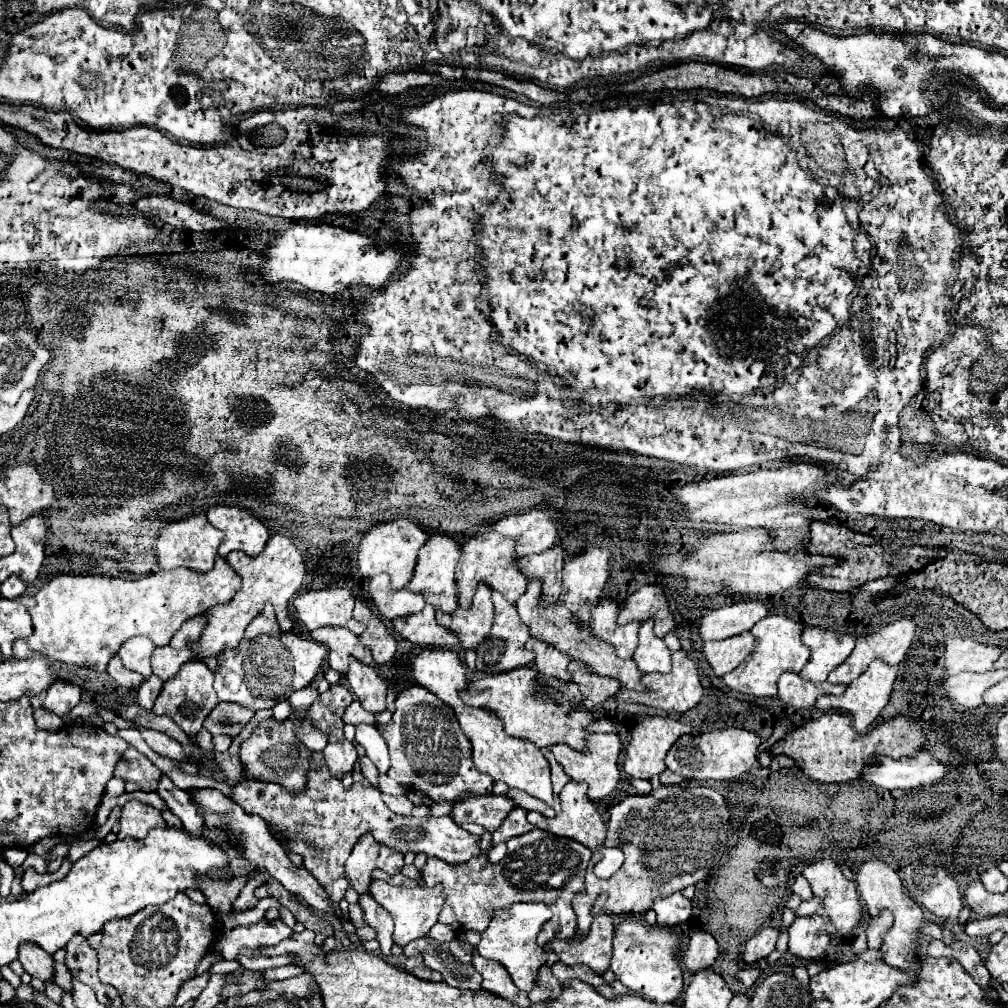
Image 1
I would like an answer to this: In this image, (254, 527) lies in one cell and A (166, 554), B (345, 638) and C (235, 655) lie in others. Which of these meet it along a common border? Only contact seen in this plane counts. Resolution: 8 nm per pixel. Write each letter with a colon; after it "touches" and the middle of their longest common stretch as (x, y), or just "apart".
A: touches (217, 529)
B: apart
C: apart

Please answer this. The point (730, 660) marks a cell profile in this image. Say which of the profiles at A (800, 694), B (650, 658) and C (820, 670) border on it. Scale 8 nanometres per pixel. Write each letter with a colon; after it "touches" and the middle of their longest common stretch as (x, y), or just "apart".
A: apart
B: apart
C: apart

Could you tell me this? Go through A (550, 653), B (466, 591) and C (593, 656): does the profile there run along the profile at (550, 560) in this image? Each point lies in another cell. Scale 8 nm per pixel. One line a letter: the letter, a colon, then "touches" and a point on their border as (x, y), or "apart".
A: apart
B: touches (522, 571)
C: touches (542, 592)

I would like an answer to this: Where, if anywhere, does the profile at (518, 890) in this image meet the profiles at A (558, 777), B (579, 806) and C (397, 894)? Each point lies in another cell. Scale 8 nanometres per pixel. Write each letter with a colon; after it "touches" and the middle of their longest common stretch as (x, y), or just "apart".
A: apart
B: touches (565, 837)
C: touches (445, 897)

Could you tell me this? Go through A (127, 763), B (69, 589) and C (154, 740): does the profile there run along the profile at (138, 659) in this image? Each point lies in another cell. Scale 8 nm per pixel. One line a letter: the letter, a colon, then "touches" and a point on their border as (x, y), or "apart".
A: apart
B: touches (139, 635)
C: apart

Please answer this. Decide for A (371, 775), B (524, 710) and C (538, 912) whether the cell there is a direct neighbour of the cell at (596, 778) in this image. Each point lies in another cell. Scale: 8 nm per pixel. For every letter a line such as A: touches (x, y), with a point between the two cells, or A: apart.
A: apart
B: touches (571, 746)
C: apart

